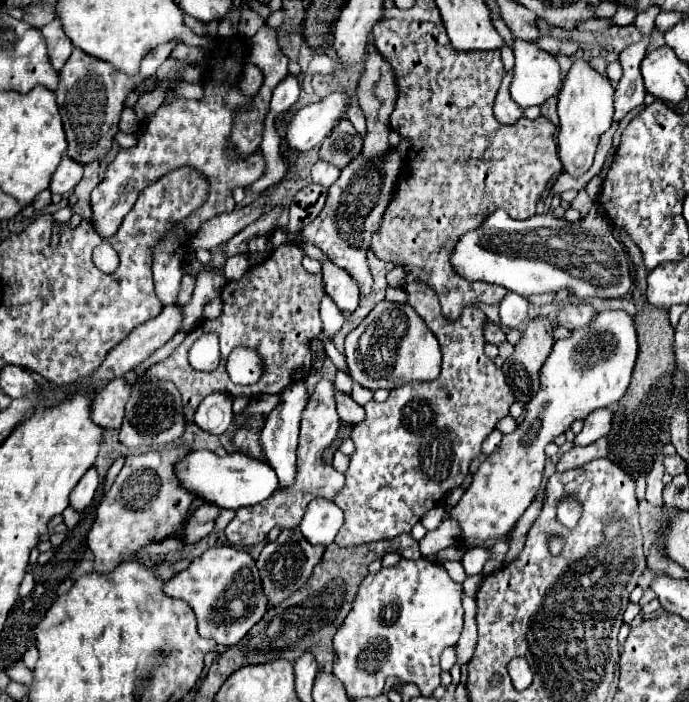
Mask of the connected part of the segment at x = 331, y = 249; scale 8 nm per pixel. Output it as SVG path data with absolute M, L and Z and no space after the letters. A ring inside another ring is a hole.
M392 146L384 156L366 158L358 154L352 164L348 164L340 178L328 188L328 198L322 212L302 230L302 240L320 248L336 266L344 268L358 280L360 294L366 296L372 288L372 276L366 262L368 244L380 224L380 216L388 206L394 192L394 182L402 170L402 156L396 146Z

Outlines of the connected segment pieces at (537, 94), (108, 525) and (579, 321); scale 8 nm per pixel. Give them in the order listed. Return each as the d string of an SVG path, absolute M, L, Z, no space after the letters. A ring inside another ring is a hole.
M514 38L512 52L516 56L514 78L510 86L512 100L522 108L540 106L562 86L560 66L556 58L534 42Z
M180 446L170 450L134 454L126 458L120 474L116 476L114 486L102 498L96 510L92 530L88 532L88 548L96 558L94 570L98 574L113 571L116 564L138 552L138 548L150 542L160 542L166 536L180 532L190 504L196 500L196 496L184 492L184 488L178 486L172 464L180 460L180 456L188 450L190 448Z
M564 304L558 310L554 322L556 322L556 326L564 326L564 328L572 330L572 328L586 326L594 314L596 314L596 310L590 304Z

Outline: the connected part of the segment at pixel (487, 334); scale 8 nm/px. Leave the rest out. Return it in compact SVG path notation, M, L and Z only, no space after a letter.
M486 320L484 322L484 338L488 342L492 342L492 344L502 344L506 340L506 334L504 334L504 330L498 324Z

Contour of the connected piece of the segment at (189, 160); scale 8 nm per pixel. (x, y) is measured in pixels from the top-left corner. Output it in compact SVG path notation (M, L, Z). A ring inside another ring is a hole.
M224 40L220 42L220 48L214 52L214 56L232 56L232 58L212 58L212 62L234 68L232 72L208 72L208 78L204 80L204 100L176 100L172 104L164 104L158 108L156 114L152 114L138 138L138 144L128 150L120 150L116 158L108 164L106 178L94 188L92 192L92 226L102 238L110 238L120 228L124 216L134 208L138 194L148 186L154 184L164 174L190 166L206 176L208 180L208 198L206 202L192 212L186 220L180 222L180 232L170 232L162 252L152 254L152 272L154 272L154 286L156 296L162 304L174 304L180 282L184 276L182 264L186 258L186 250L190 244L192 234L200 228L200 224L212 216L232 212L234 210L234 198L232 188L236 186L250 186L264 174L264 156L252 154L246 160L236 160L232 148L228 148L228 136L232 130L234 114L238 104L246 104L252 98L242 96L236 82L244 64L244 44L238 40Z

